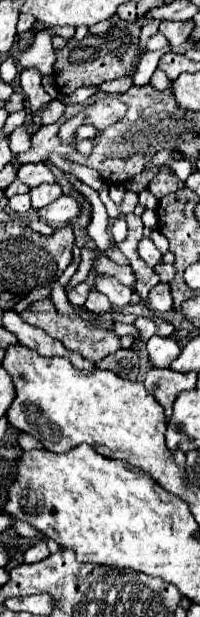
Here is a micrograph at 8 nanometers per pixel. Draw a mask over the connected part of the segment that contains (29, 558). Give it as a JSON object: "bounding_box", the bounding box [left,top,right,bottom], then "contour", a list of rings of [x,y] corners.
{"bounding_box":[24,542,48,564],"contour":[[[38,542],[36,546],[32,546],[32,548],[28,548],[26,550],[26,554],[24,554],[24,562],[26,564],[34,564],[34,562],[40,562],[40,560],[44,560],[44,558],[48,558],[48,548],[46,548],[46,542]]]}

